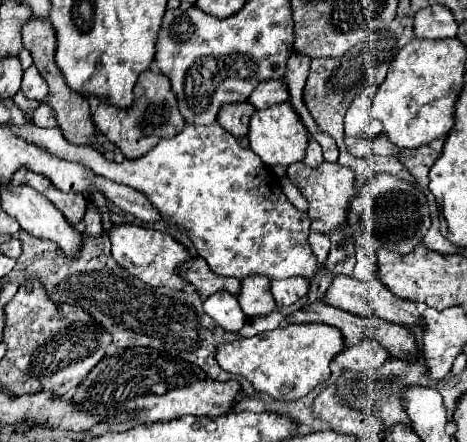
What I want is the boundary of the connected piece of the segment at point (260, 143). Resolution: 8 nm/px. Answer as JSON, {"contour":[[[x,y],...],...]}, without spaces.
{"contour":[[[289,101],[281,103],[281,105],[273,105],[273,107],[263,109],[263,111],[255,111],[255,115],[251,117],[249,145],[271,167],[275,167],[275,165],[289,167],[291,163],[303,161],[307,143],[309,143],[309,131],[301,123],[299,115],[295,113],[295,109],[291,107]]]}

